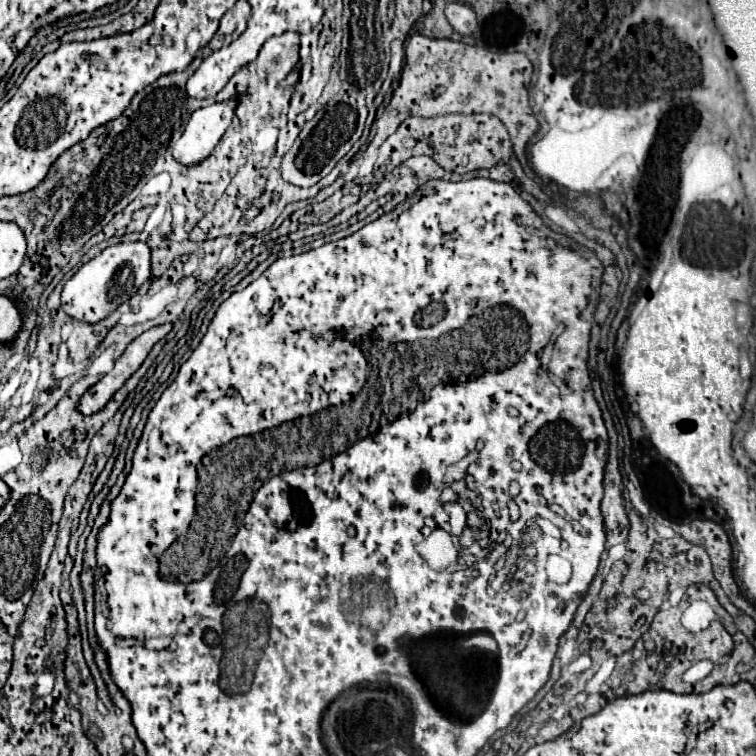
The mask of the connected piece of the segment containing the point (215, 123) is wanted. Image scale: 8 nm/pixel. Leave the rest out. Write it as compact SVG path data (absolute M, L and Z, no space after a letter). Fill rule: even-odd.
M235 102L211 104L191 114L185 132L171 146L173 158L183 166L197 166L215 150L217 142L231 124Z

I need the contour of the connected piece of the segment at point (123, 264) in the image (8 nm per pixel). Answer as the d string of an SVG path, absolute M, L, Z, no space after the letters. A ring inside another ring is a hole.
M141 240L127 242L127 244L115 244L99 252L95 258L91 258L87 264L83 264L63 286L61 292L61 304L63 310L81 322L99 322L107 314L111 314L117 306L127 302L137 288L147 282L151 276L149 272L149 246Z

